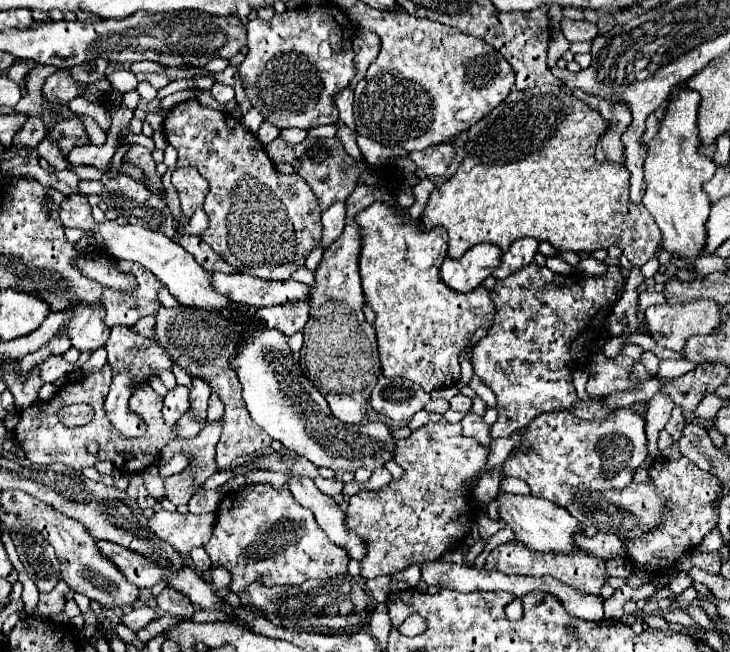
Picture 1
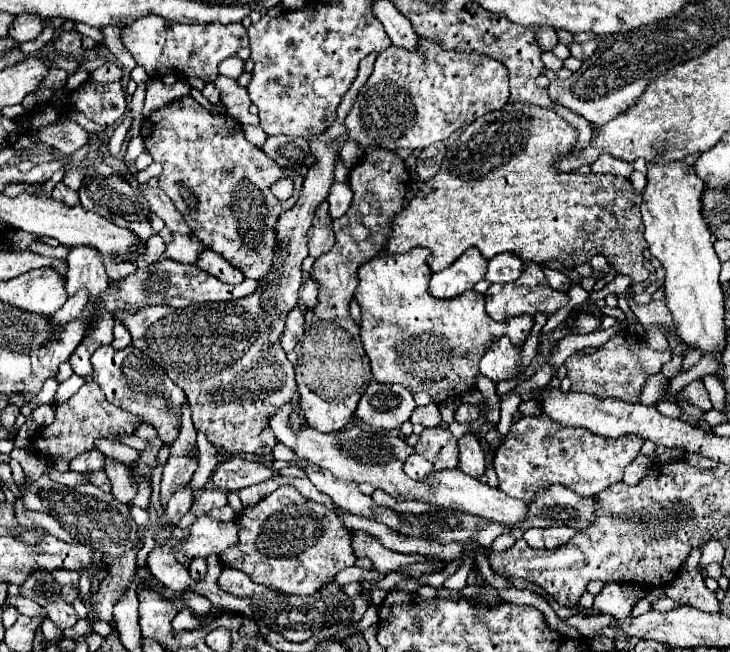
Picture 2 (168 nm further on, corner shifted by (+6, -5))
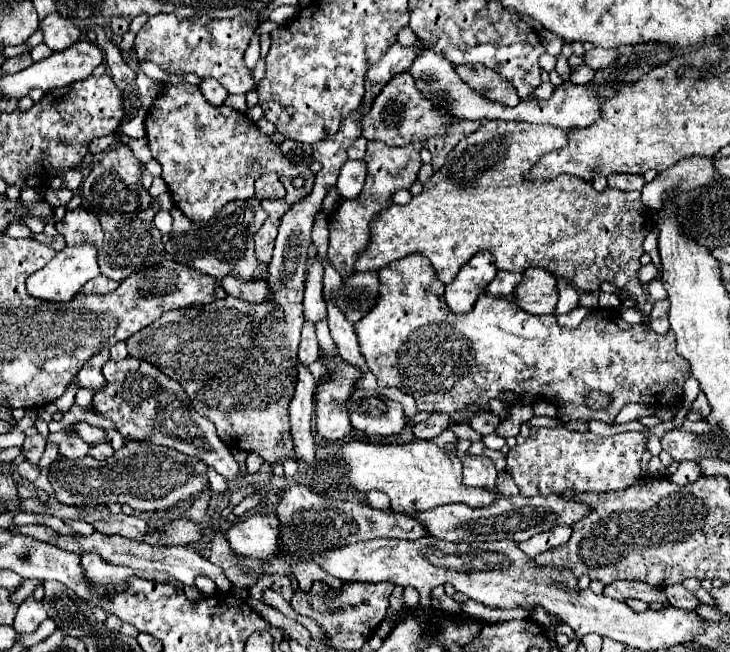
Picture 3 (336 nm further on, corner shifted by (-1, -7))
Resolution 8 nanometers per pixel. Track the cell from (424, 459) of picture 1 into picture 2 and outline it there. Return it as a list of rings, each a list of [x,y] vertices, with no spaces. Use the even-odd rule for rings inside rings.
[[[425,428],[413,456],[407,458],[403,470],[413,480],[425,480],[433,470],[455,468],[459,462],[457,440],[449,430]]]

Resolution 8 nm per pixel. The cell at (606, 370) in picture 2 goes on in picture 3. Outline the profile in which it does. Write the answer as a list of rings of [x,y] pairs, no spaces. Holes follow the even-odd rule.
[[[412,254],[412,256],[406,256],[402,262],[392,262],[388,266],[384,266],[380,272],[378,272],[378,278],[380,278],[380,296],[376,300],[376,306],[372,308],[372,312],[368,312],[368,316],[364,316],[360,322],[356,322],[356,334],[358,334],[358,342],[360,342],[360,352],[362,356],[366,358],[366,366],[370,368],[370,372],[378,378],[378,386],[396,386],[400,388],[402,392],[408,392],[412,396],[418,398],[418,410],[438,410],[438,412],[446,412],[450,416],[454,416],[456,412],[464,410],[468,404],[480,404],[482,410],[488,410],[488,402],[492,398],[500,400],[500,394],[504,390],[512,390],[516,392],[518,396],[522,396],[524,392],[532,392],[536,396],[544,396],[544,398],[560,398],[560,400],[552,400],[556,406],[558,406],[558,418],[562,418],[564,422],[568,420],[590,420],[590,418],[596,418],[596,420],[602,420],[602,422],[608,422],[612,424],[616,414],[622,410],[622,406],[626,406],[628,402],[644,402],[644,404],[650,404],[650,406],[666,406],[666,404],[672,404],[676,406],[678,402],[682,402],[682,384],[684,384],[684,376],[686,372],[690,370],[690,366],[686,364],[686,360],[676,352],[676,338],[668,332],[666,336],[660,336],[656,334],[648,324],[628,324],[620,318],[618,312],[614,310],[606,310],[606,308],[594,308],[592,312],[588,312],[588,316],[580,322],[578,328],[574,330],[568,330],[568,328],[560,328],[556,324],[556,318],[554,316],[534,316],[534,314],[528,314],[524,312],[522,308],[518,308],[514,302],[508,302],[506,298],[496,298],[496,296],[486,296],[486,294],[480,294],[478,300],[474,302],[472,310],[466,312],[466,314],[454,314],[444,302],[442,302],[442,292],[444,292],[444,284],[440,280],[436,280],[436,272],[434,268],[430,266],[430,262],[422,256],[422,254]],[[590,392],[602,392],[606,396],[610,396],[612,400],[608,402],[606,408],[602,410],[590,410],[588,404],[586,404],[586,398]]]

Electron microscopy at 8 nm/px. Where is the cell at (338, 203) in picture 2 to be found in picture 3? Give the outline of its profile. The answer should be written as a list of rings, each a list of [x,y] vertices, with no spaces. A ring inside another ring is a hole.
[[[348,160],[338,176],[338,192],[344,200],[352,200],[354,196],[358,196],[362,192],[362,184],[364,184],[364,176],[366,176],[366,164],[358,162],[358,160]]]

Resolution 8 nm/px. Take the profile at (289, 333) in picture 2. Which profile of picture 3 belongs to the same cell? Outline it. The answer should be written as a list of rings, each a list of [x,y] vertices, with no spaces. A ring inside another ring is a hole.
[[[306,322],[302,328],[298,360],[302,364],[310,364],[310,362],[316,362],[318,358],[320,358],[320,348],[318,348],[318,340],[316,340],[316,328],[312,322]]]

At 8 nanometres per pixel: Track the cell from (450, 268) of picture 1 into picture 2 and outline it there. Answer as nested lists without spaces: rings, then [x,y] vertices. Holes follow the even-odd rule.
[[[469,248],[449,268],[431,276],[429,292],[435,298],[447,300],[471,290],[487,272],[487,260],[477,248]]]

